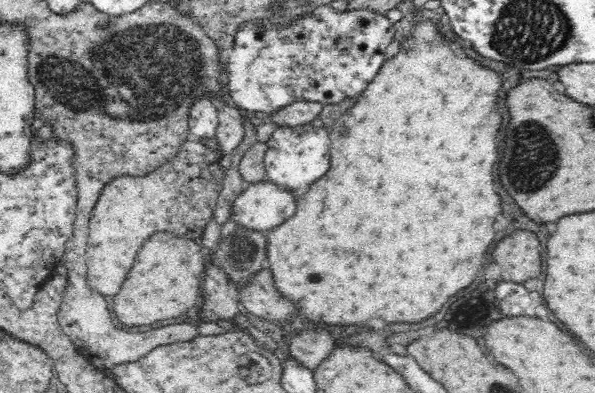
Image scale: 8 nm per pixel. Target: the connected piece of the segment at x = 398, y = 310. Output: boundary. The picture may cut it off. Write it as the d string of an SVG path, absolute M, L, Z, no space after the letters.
M423 19L423 21L417 21L415 27L413 27L413 35L411 35L411 47L401 47L398 53L395 53L391 59L386 59L383 65L379 67L377 73L373 76L373 79L367 83L367 87L363 89L360 95L357 97L356 102L349 107L346 112L335 122L335 124L329 128L330 145L331 145L331 167L329 171L323 175L323 179L317 179L315 183L311 183L305 191L305 195L301 197L296 196L297 213L295 217L291 216L289 219L285 219L281 225L274 227L268 231L268 260L269 269L274 275L275 285L283 295L291 297L297 301L297 305L301 307L301 313L309 319L315 321L325 321L325 323L359 323L367 317L379 317L379 319L385 319L385 321L419 321L419 319L425 319L429 315L433 315L453 293L457 293L459 289L463 289L465 285L469 285L473 281L473 277L477 275L481 263L485 261L485 253L491 245L491 241L495 241L495 229L493 229L493 223L495 223L495 215L501 211L501 197L499 193L495 191L495 165L497 165L497 155L499 155L499 145L497 145L497 139L499 139L499 133L503 129L503 117L501 113L497 111L497 99L499 99L499 91L503 89L503 79L499 75L499 71L487 67L487 65L481 65L477 59L471 59L471 57L459 57L453 49L451 49L451 41L447 37L445 31L441 31L441 28L435 25L435 21L431 19Z

